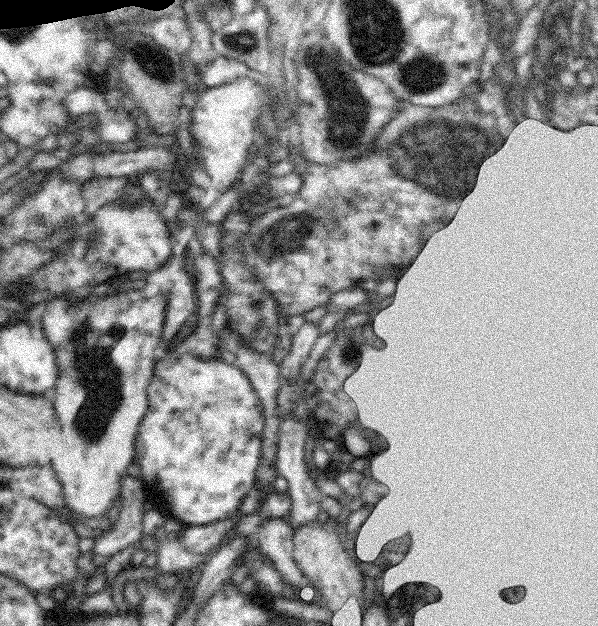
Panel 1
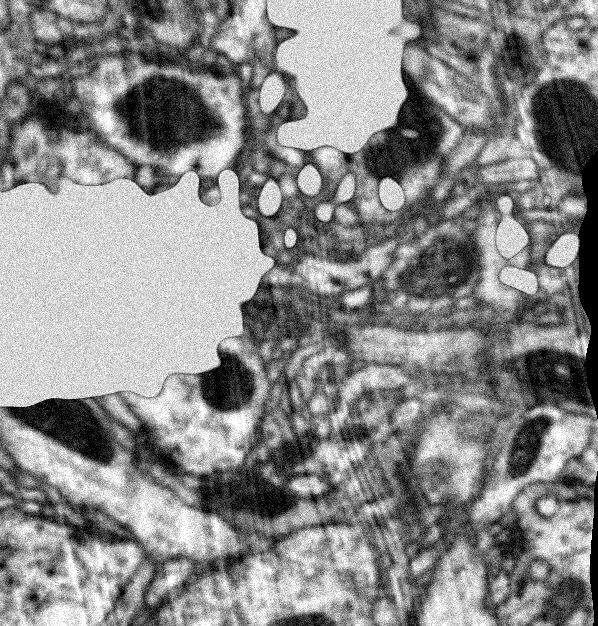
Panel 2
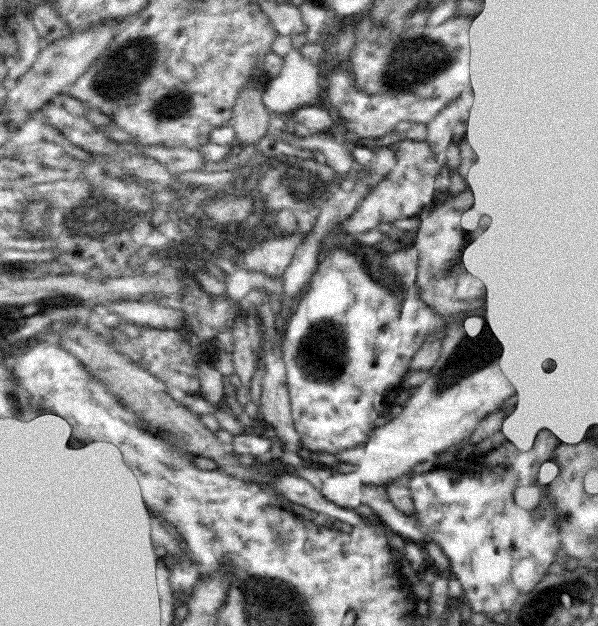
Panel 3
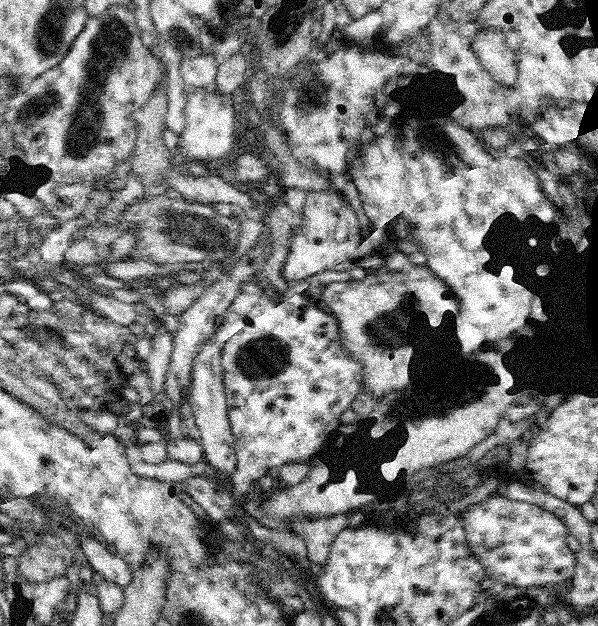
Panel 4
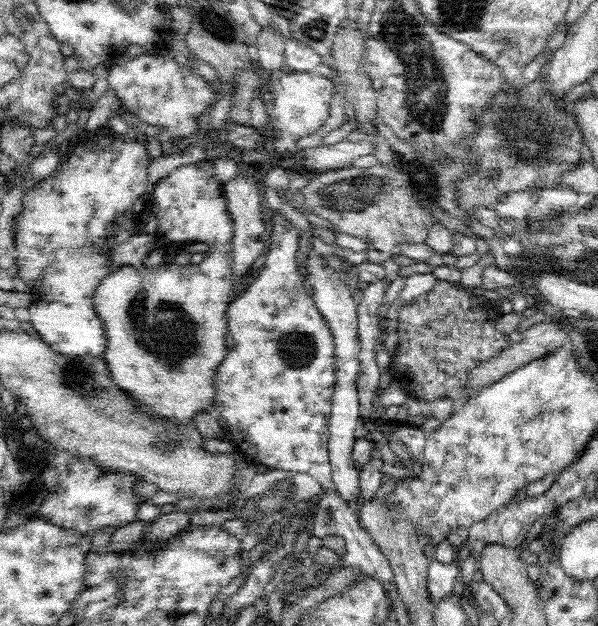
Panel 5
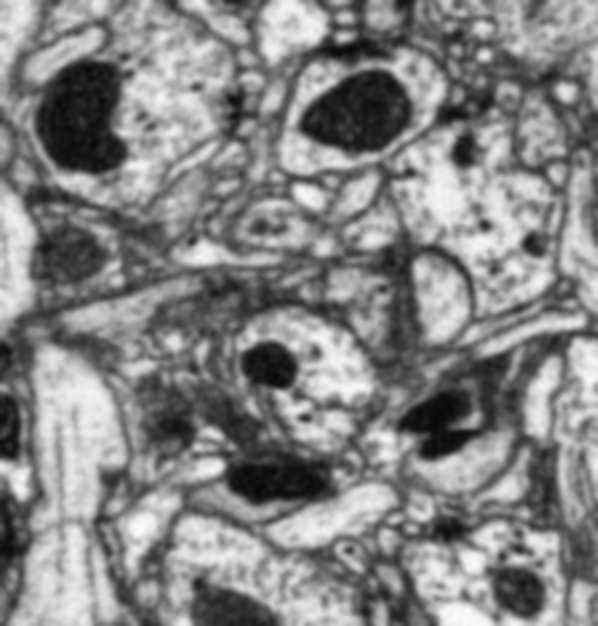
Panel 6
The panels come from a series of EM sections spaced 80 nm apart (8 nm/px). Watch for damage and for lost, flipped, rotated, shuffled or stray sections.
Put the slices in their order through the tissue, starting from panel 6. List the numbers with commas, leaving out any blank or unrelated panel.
6, 2, 3, 4, 5, 1

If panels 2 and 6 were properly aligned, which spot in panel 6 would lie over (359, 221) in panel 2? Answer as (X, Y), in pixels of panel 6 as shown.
(143, 199)

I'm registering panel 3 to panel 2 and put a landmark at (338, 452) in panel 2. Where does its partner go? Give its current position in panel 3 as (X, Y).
(206, 406)

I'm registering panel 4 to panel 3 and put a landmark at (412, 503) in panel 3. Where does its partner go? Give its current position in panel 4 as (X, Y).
(332, 561)

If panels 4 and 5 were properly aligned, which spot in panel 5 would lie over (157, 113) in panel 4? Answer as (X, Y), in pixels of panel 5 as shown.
(355, 96)

